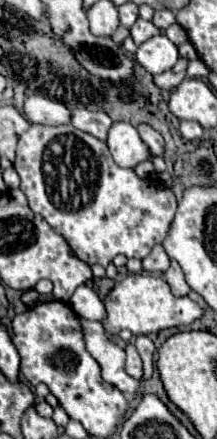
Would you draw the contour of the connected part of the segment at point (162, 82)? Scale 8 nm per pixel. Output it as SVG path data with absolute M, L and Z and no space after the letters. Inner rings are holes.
M179 60L171 70L167 70L167 72L163 72L163 74L157 74L157 76L153 76L153 82L155 82L155 86L159 86L159 88L163 88L163 90L171 90L173 86L177 86L183 78L185 78L185 72L187 72L187 60Z

